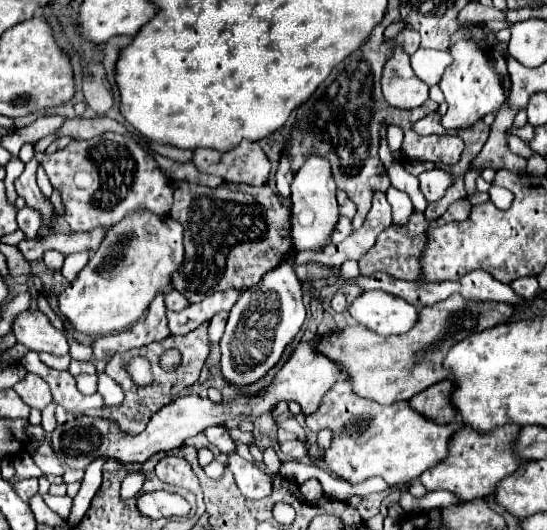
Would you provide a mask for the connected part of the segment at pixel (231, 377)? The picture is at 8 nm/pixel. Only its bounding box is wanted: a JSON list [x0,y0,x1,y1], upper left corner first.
[219,263,305,387]

